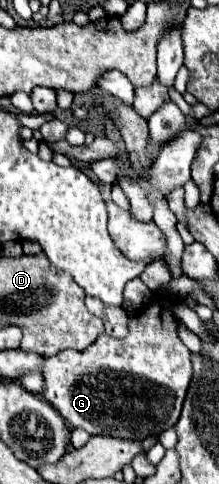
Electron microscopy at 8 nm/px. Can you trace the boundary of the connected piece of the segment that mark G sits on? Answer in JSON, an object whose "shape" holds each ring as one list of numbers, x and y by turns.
{"shape":[[160,294,160,300,152,300,138,316,128,320,128,336,118,340,102,334,86,350,62,350,56,356,44,358,42,378,44,390,40,392,60,416,74,428,84,428,88,434,106,434,116,438,148,438,172,428,186,398,186,390,192,378,192,352,182,344,178,336,180,320,176,318,176,304,170,296]]}

